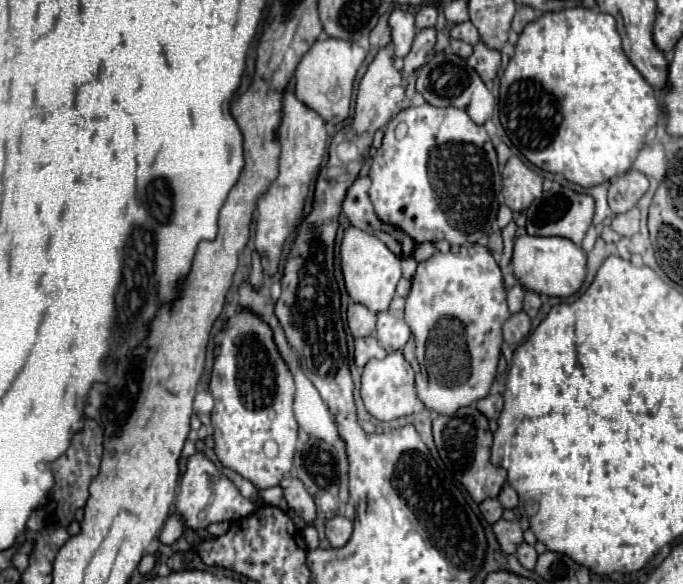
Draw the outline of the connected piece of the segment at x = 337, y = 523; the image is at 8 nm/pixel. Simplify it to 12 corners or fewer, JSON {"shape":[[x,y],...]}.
{"shape":[[333,516],[325,534],[333,548],[347,544],[353,522],[345,516]]}

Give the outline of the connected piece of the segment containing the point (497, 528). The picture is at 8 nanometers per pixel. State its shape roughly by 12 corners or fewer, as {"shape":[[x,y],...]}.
{"shape":[[501,518],[493,524],[501,550],[515,554],[523,542],[517,520]]}

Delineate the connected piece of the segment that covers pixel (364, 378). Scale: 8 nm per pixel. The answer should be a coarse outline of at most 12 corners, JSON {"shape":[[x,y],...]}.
{"shape":[[401,350],[369,360],[361,398],[377,420],[415,412],[413,368]]}

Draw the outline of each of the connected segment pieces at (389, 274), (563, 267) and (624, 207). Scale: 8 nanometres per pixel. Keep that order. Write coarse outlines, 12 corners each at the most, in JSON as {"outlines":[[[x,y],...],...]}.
{"outlines":[[[347,228],[347,294],[371,312],[389,308],[401,260],[379,238]],[[519,236],[513,270],[525,290],[567,298],[587,254],[561,236]],[[629,170],[611,182],[609,208],[627,212],[649,188],[647,176]]]}

